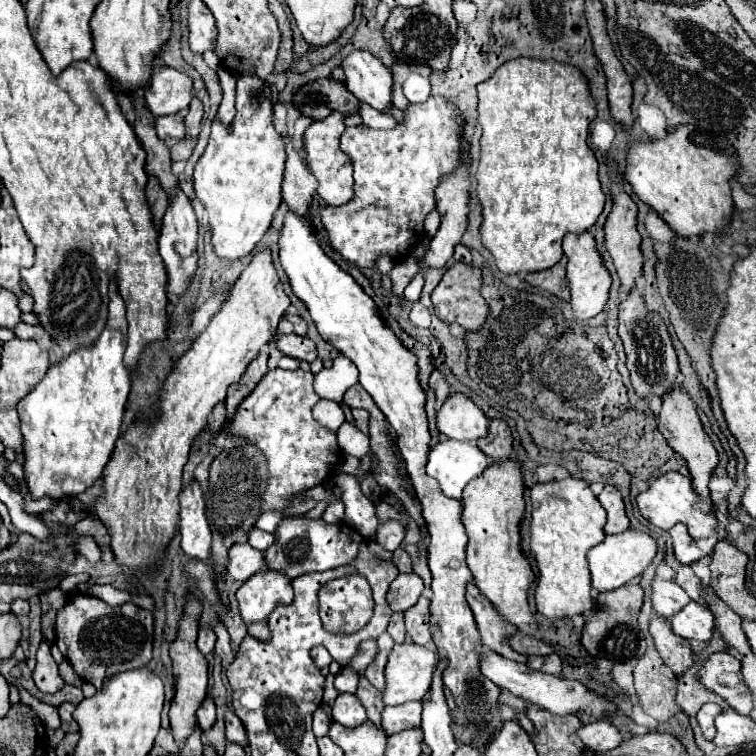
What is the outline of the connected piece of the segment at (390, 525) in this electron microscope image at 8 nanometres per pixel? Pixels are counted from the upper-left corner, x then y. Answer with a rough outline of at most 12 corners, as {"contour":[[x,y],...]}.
{"contour":[[396,519],[378,523],[376,543],[394,551],[402,543],[406,529]]}

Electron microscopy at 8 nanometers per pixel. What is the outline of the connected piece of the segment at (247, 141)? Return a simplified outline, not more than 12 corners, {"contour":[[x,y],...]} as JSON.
{"contour":[[256,75],[194,167],[222,261],[252,253],[282,201],[284,141]]}

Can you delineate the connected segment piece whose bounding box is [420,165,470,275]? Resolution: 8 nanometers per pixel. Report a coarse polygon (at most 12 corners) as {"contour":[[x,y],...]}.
{"contour":[[468,165],[436,189],[440,227],[420,273],[446,267],[466,229]]}

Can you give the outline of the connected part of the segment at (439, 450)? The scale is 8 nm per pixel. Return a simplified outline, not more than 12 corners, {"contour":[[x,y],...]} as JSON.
{"contour":[[438,443],[426,473],[462,499],[490,459],[472,443]]}

